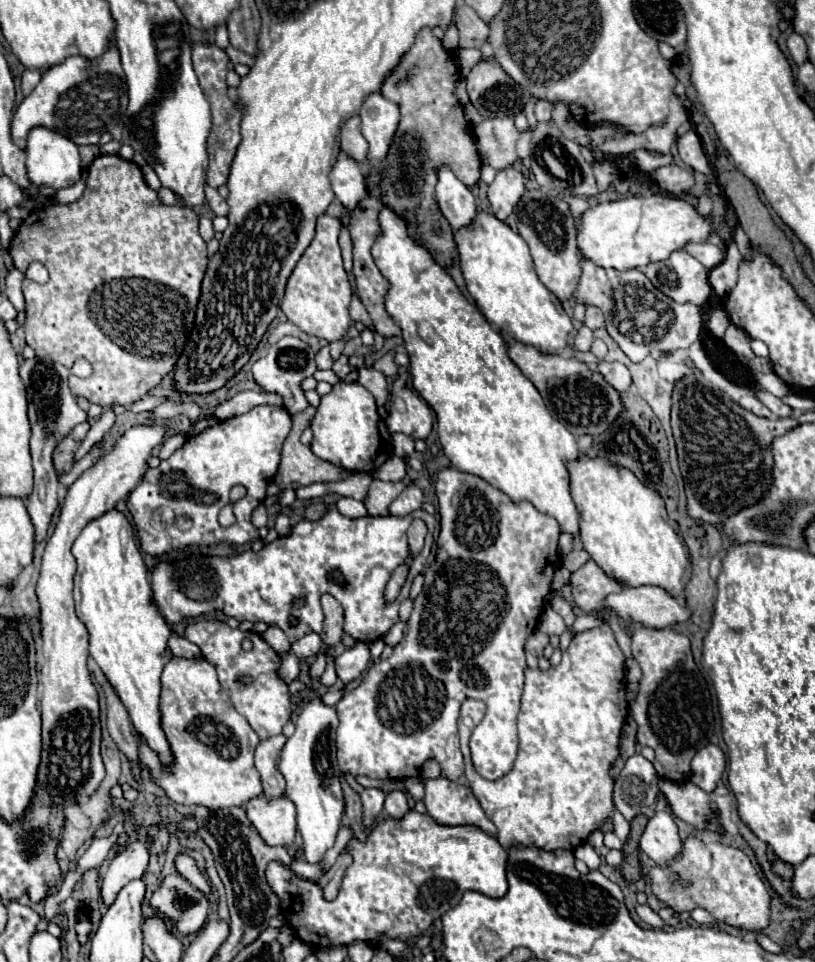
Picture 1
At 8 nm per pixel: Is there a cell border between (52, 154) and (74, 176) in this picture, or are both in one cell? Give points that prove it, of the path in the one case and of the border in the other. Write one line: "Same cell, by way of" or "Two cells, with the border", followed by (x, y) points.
Same cell, by way of (59, 170)

